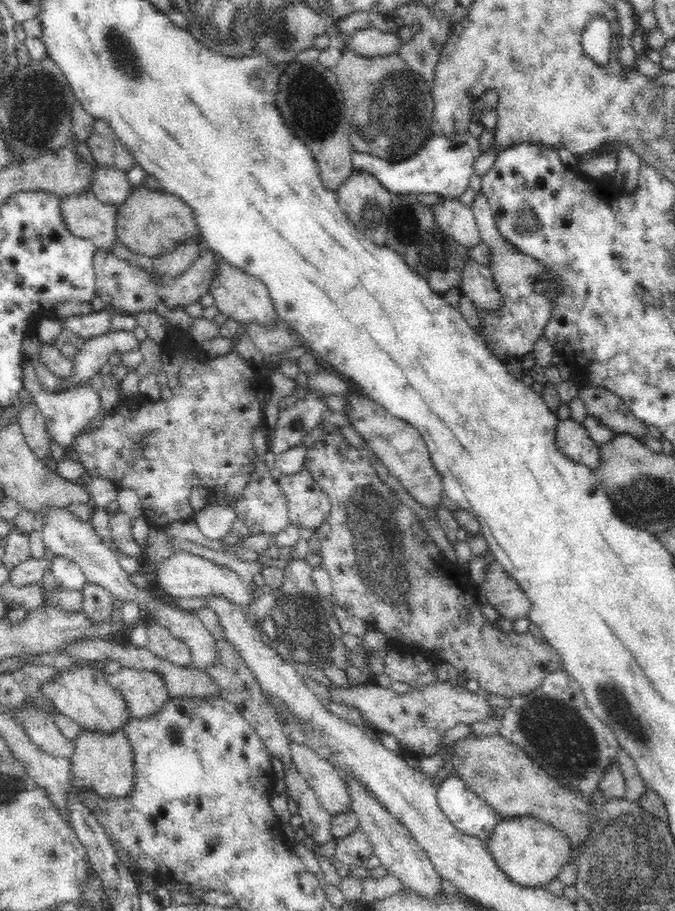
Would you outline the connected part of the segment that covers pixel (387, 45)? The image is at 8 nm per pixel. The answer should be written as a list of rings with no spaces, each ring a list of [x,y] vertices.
[[[376,27],[357,29],[345,40],[344,50],[354,50],[356,54],[372,58],[391,55],[397,52],[402,44],[397,32],[384,33]]]

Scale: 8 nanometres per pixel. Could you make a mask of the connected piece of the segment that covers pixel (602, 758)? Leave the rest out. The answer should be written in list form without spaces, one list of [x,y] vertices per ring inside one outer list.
[[[563,669],[553,671],[545,676],[541,686],[533,694],[511,698],[510,708],[501,711],[499,734],[524,749],[537,765],[556,778],[562,786],[568,786],[574,793],[581,794],[588,804],[593,805],[592,797],[600,784],[600,778],[607,766],[617,761],[620,746],[614,731],[596,718],[592,710],[588,709],[586,700],[579,683],[568,672]]]

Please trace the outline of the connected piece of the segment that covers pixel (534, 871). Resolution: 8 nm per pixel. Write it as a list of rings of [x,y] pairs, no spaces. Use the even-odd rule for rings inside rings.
[[[532,815],[500,819],[490,840],[484,843],[504,874],[520,886],[542,887],[556,879],[563,866],[576,856],[567,834]]]

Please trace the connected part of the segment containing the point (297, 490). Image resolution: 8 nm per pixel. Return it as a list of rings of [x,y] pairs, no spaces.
[[[302,468],[294,474],[281,475],[276,481],[287,500],[290,524],[316,530],[328,518],[328,495],[308,469]]]

